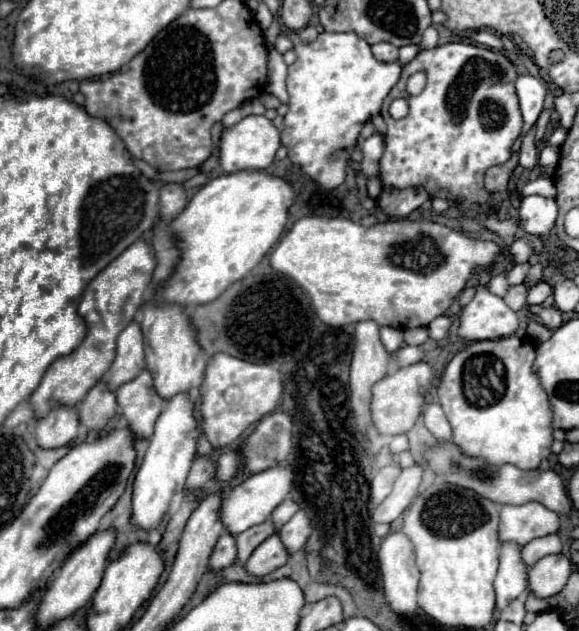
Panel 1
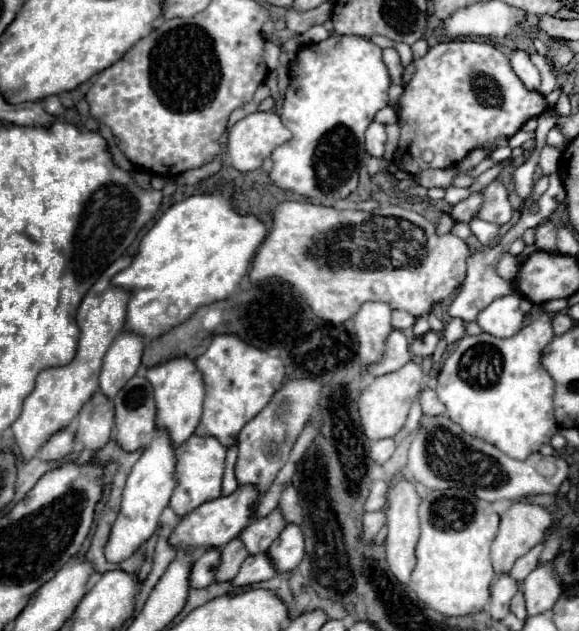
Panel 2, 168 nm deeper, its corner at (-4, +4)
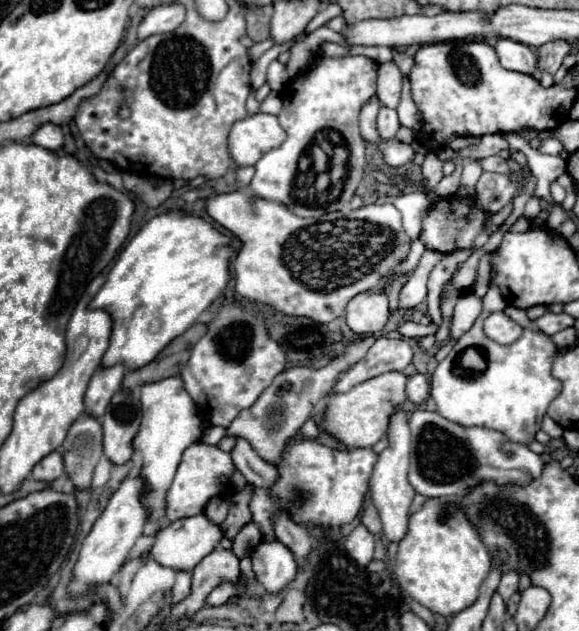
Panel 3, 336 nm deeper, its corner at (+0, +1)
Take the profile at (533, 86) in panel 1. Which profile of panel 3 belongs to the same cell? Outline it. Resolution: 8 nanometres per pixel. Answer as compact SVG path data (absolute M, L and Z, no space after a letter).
M499 39L495 45L495 51L505 69L517 71L523 75L537 73L537 57L531 55L531 49L527 45L521 45L521 43L509 41L509 39Z

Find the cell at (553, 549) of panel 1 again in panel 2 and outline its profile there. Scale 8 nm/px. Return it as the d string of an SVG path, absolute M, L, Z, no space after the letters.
M537 544L535 548L531 548L525 556L521 556L521 558L515 562L515 566L511 568L509 576L511 576L517 584L521 584L521 582L525 580L525 576L537 566L537 558L539 558L541 550L543 550L543 544Z

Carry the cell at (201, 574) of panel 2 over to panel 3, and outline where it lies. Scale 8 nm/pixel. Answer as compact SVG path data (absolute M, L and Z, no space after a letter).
M177 571L177 581L173 585L173 601L179 603L181 599L185 599L191 591L191 573L189 571Z

